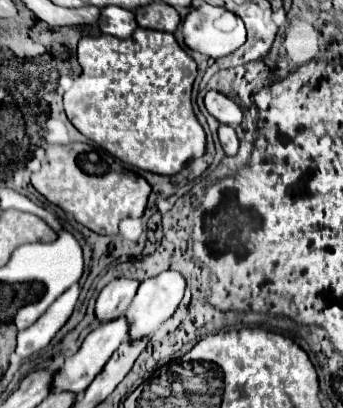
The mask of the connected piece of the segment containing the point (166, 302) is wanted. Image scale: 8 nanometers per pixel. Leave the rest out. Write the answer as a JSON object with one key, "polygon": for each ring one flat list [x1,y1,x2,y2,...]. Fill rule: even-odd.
{"polygon":[[164,271,140,283,138,293,126,311,130,317,130,341,152,337,156,329,172,317,184,295,184,277,176,271]]}

